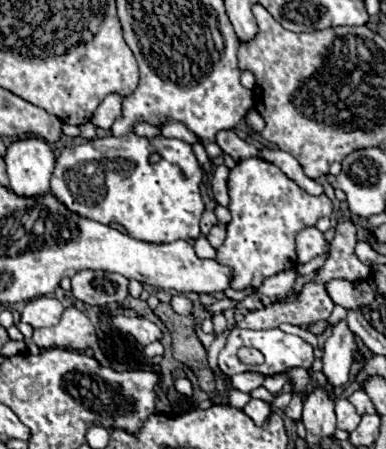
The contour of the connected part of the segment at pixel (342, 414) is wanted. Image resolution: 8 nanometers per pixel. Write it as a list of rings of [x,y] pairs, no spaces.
[[[339,398],[335,402],[335,414],[337,414],[337,428],[341,428],[345,432],[353,432],[361,420],[361,416],[353,408],[353,404],[345,398]]]

